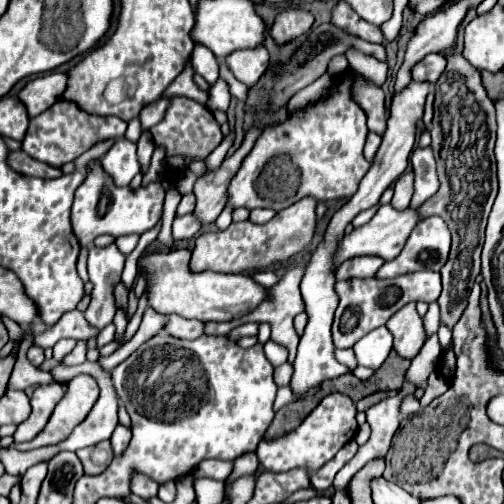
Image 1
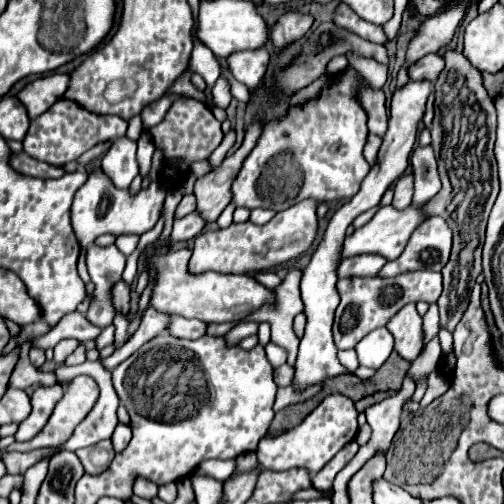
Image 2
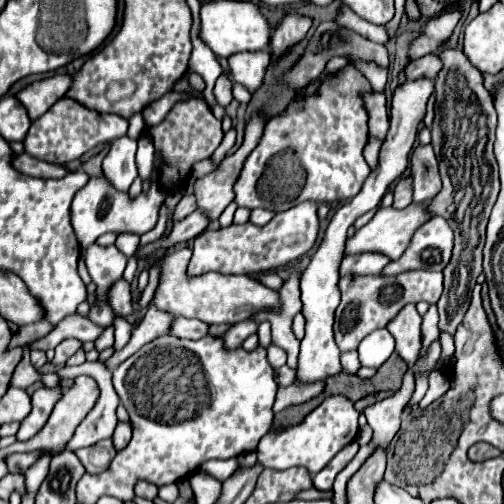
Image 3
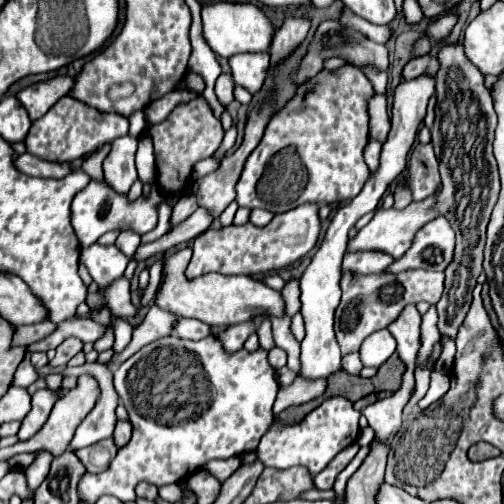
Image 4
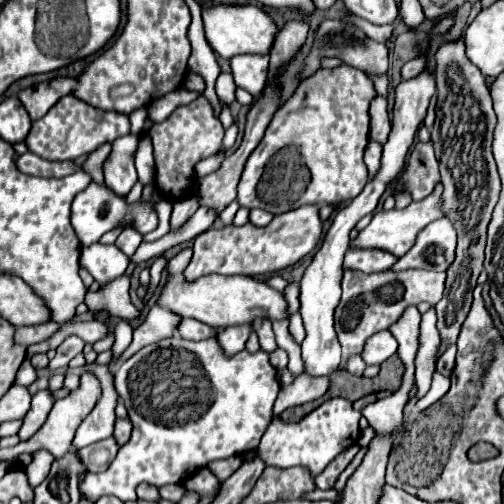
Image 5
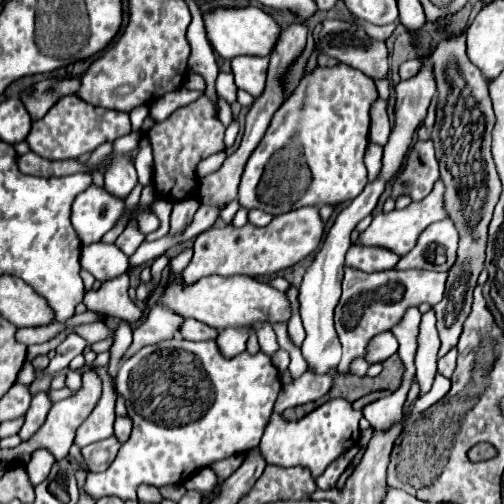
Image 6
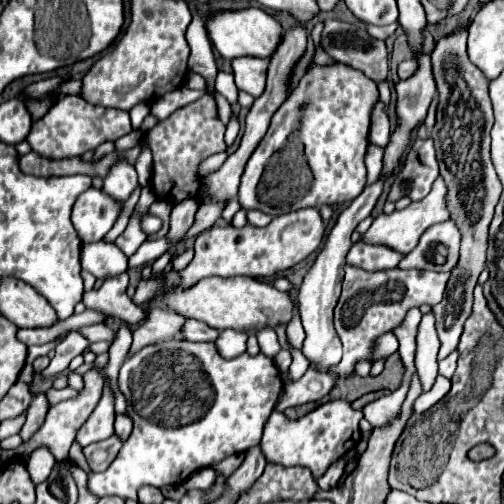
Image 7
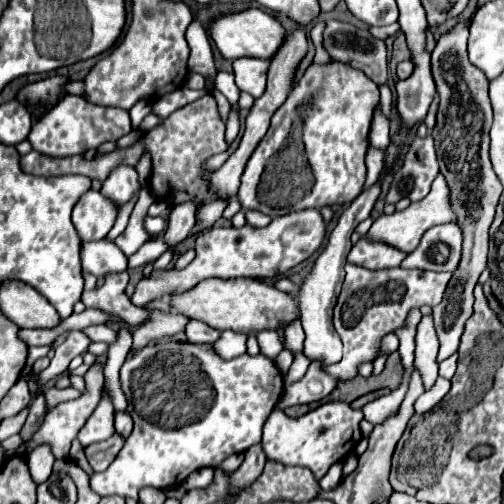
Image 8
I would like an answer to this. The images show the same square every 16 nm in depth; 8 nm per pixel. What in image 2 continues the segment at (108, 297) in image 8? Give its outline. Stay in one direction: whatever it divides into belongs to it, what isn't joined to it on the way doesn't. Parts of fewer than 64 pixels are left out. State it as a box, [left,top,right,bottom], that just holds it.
[112,280,130,314]

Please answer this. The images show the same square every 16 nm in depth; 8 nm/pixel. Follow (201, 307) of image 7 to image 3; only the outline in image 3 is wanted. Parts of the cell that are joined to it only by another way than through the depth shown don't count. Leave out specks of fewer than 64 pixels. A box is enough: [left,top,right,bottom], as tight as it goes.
[152,248,278,324]

